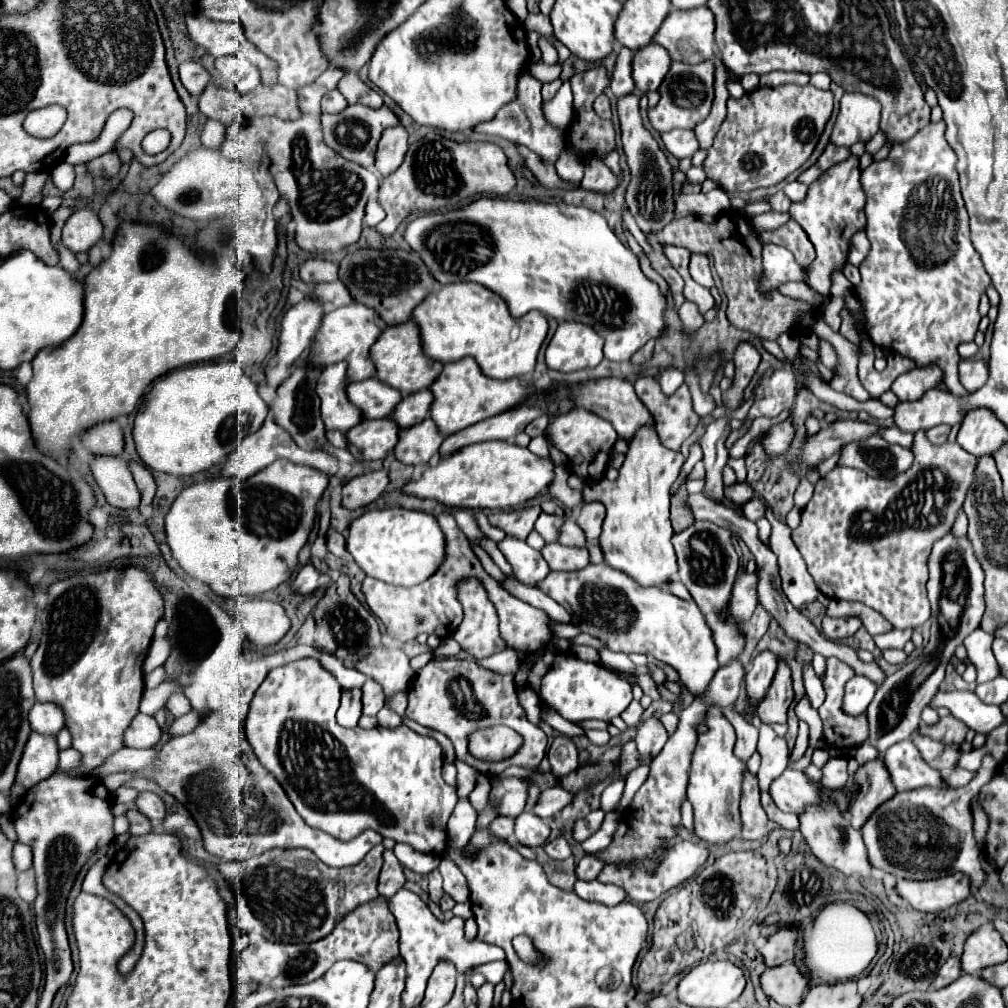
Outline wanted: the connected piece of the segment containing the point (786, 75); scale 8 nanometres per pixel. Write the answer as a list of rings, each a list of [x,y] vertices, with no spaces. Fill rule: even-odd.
[[[770,72],[760,78],[760,86],[780,86],[780,84],[808,84],[810,76],[802,72]]]

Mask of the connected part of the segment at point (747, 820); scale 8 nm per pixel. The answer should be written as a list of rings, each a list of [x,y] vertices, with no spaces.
[[[748,770],[744,772],[742,780],[742,798],[740,798],[740,836],[744,840],[758,840],[768,836],[772,830],[780,828],[776,822],[772,822],[762,804],[760,804],[760,788],[758,778],[752,776]]]

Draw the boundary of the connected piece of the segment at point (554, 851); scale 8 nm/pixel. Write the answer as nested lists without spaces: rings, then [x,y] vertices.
[[[564,834],[562,836],[558,836],[556,840],[550,840],[546,846],[544,846],[544,850],[546,850],[546,854],[550,856],[550,858],[554,858],[554,860],[566,860],[572,852],[570,852],[570,844],[568,844],[568,840],[564,838]]]

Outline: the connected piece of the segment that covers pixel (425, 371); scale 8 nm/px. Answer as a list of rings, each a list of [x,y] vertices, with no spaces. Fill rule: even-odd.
[[[408,320],[404,324],[394,324],[394,326],[386,326],[376,344],[372,346],[370,352],[370,360],[376,366],[376,378],[388,386],[392,386],[394,390],[398,390],[400,394],[414,394],[418,390],[424,390],[432,384],[432,380],[436,380],[436,376],[442,372],[442,364],[440,362],[432,362],[422,354],[420,348],[420,336],[418,336],[418,326],[414,320]],[[432,366],[434,366],[434,376],[432,376]]]

